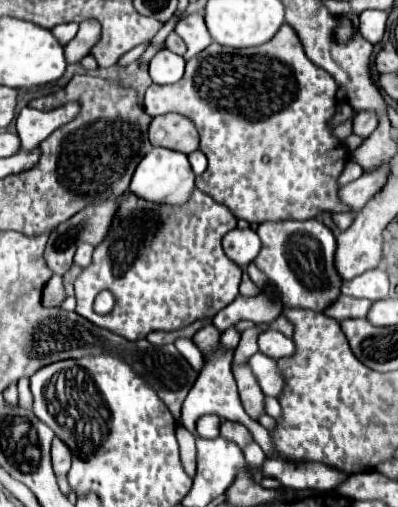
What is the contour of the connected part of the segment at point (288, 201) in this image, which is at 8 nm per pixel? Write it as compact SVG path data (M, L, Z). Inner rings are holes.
M284 24L270 42L256 48L236 50L212 42L186 62L186 72L178 84L152 84L146 90L144 108L150 116L162 112L188 116L200 132L200 150L208 158L206 174L196 178L196 188L228 206L236 218L262 224L268 220L308 220L322 212L352 210L338 198L338 178L350 160L350 152L344 142L332 134L332 118L338 106L336 92L336 80L310 62L296 30ZM264 156L270 160L264 162Z

